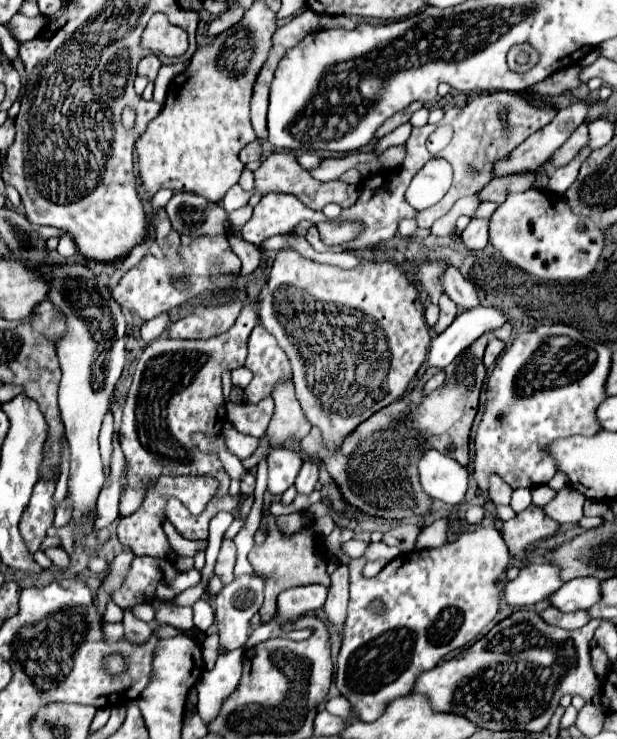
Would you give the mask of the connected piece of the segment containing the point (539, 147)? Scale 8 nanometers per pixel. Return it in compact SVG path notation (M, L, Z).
M572 103L570 107L560 109L560 111L556 113L556 117L554 117L544 129L540 129L540 131L534 133L534 135L530 135L522 145L518 145L518 147L516 147L512 153L508 153L506 157L496 159L496 161L494 161L494 167L492 167L492 177L524 175L524 173L534 173L534 171L542 169L542 167L548 163L550 155L572 135L572 131L574 131L580 123L584 123L586 113L588 113L588 105L586 105L586 103Z

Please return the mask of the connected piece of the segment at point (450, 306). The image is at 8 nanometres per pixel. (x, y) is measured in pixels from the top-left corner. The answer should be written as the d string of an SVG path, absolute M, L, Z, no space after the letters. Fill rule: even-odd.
M442 295L442 297L440 297L438 307L440 307L440 317L438 317L436 325L432 327L434 333L442 333L442 331L452 323L452 319L458 315L458 309L456 309L456 305L450 301L448 295Z

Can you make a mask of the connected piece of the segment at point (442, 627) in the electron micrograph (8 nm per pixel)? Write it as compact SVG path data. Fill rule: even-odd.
M488 525L440 549L402 553L370 579L362 575L364 565L364 557L348 565L350 605L336 687L364 721L372 721L392 699L408 695L422 671L438 665L446 653L466 647L494 619L500 603L496 581L508 569L510 553L500 529ZM374 599L382 601L382 613L372 613Z

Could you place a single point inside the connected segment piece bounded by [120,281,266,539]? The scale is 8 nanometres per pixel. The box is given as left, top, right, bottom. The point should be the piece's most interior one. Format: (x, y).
(176, 391)

